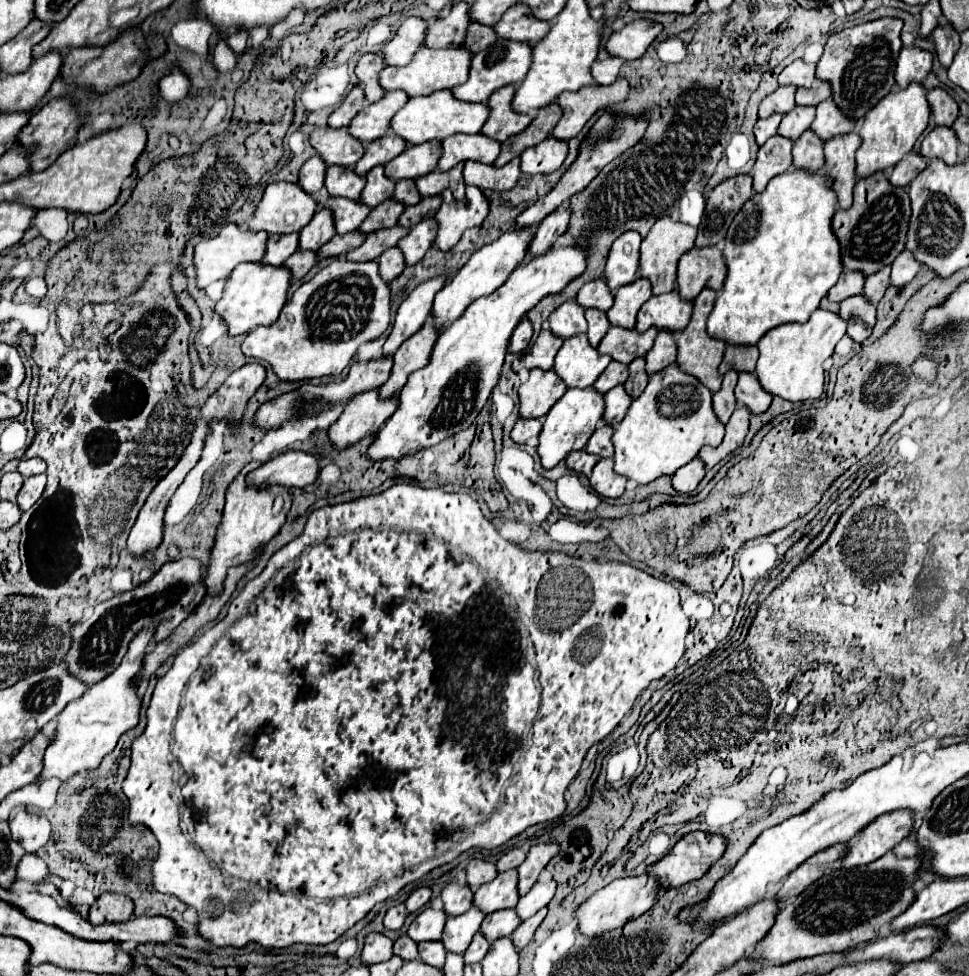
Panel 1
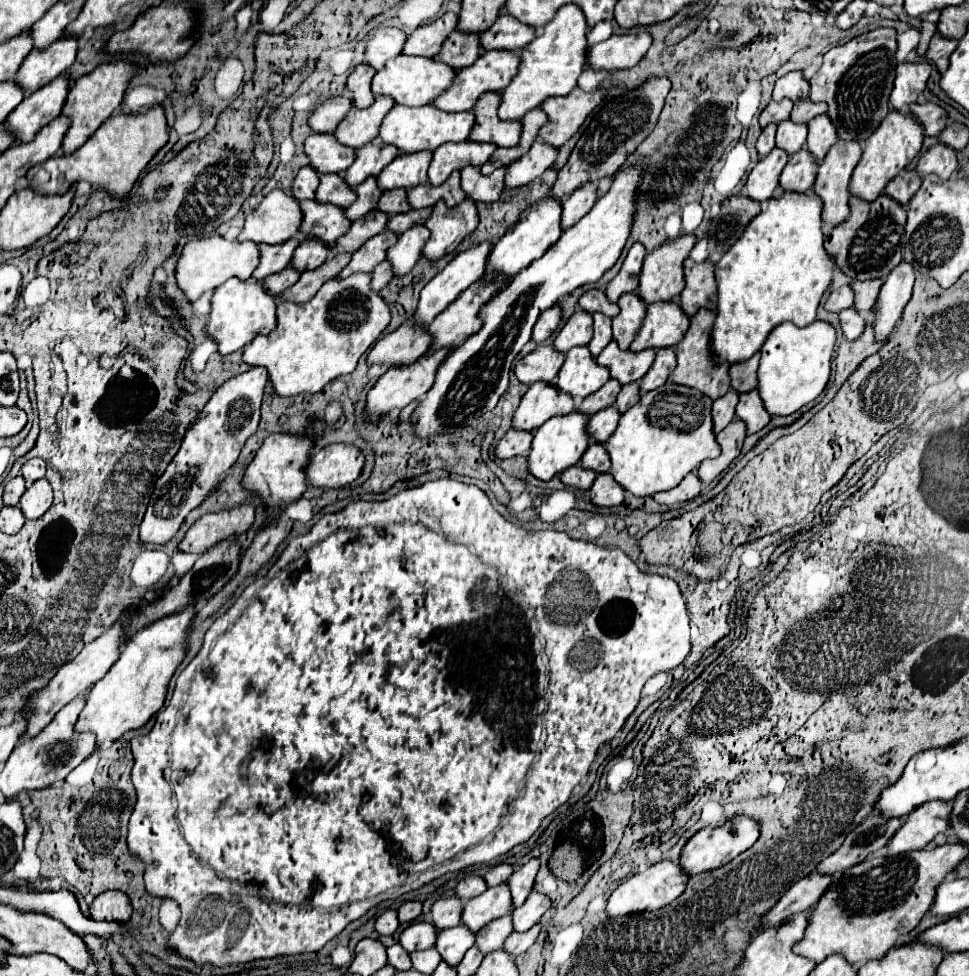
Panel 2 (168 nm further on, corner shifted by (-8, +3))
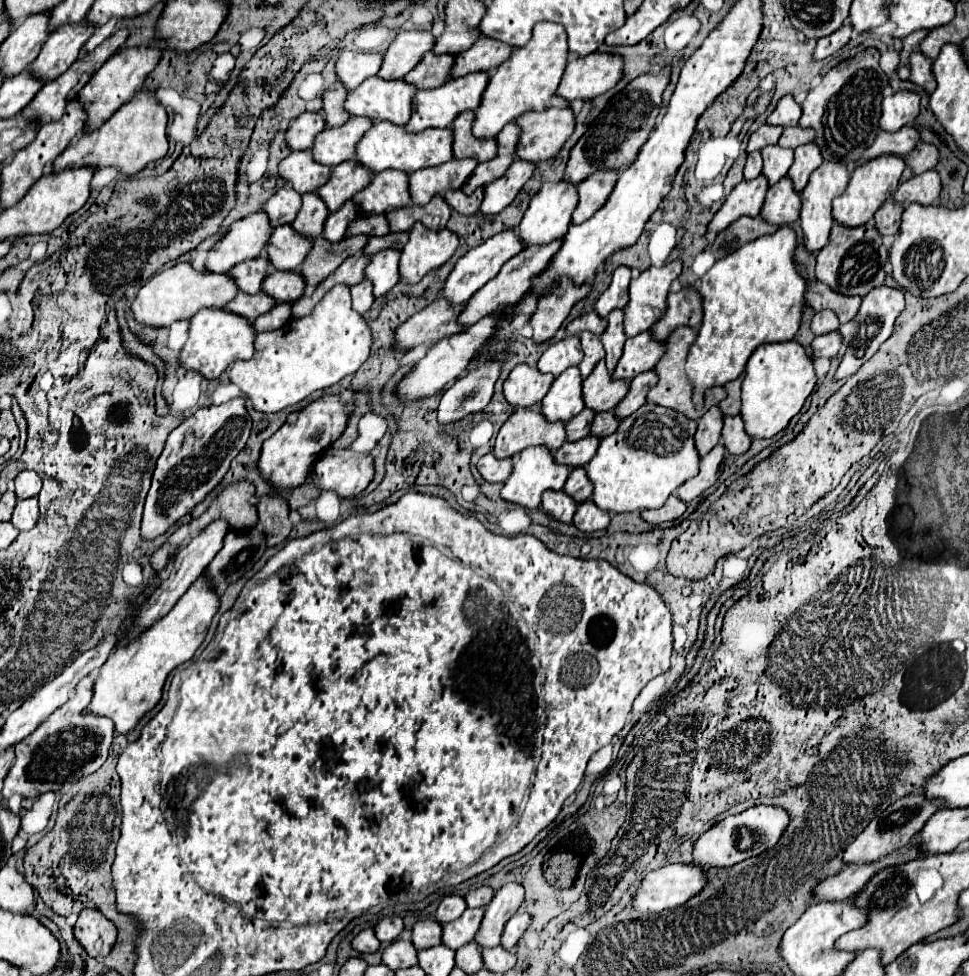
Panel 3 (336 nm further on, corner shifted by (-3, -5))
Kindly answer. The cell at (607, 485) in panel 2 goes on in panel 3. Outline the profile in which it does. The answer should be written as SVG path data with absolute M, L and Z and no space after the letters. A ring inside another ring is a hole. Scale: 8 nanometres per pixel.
M591 499L583 501L577 505L577 513L573 517L573 523L585 531L585 533L591 533L591 531L599 531L599 529L605 529L611 521L611 515L603 509L599 509Z

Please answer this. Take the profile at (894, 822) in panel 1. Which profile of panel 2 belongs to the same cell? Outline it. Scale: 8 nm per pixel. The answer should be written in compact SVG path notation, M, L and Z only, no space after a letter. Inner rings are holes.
M930 801L920 805L914 813L906 815L904 825L886 845L886 855L924 849L928 843L934 841L936 835L944 835L948 831L950 813L952 813L952 801L950 803Z

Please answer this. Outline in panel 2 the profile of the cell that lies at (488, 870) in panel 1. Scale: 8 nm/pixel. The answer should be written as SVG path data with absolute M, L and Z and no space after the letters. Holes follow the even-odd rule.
M468 875L468 877L464 877L458 885L456 885L456 897L460 897L462 901L468 901L468 899L472 899L472 897L476 897L476 895L480 895L482 891L486 891L488 887L486 887L486 883L484 883L484 879L482 877L472 877L472 875Z

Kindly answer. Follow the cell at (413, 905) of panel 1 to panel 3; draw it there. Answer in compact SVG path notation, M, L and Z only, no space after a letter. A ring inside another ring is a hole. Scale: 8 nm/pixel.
M385 917L375 927L375 933L377 933L381 943L395 941L401 931L403 931L403 919L401 917Z

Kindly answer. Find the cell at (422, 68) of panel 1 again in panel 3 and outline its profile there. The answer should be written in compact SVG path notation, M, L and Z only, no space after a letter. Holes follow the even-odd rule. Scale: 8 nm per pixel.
M377 75L349 91L345 109L351 115L363 115L373 121L391 121L405 125L411 117L417 87L405 79L381 79Z

